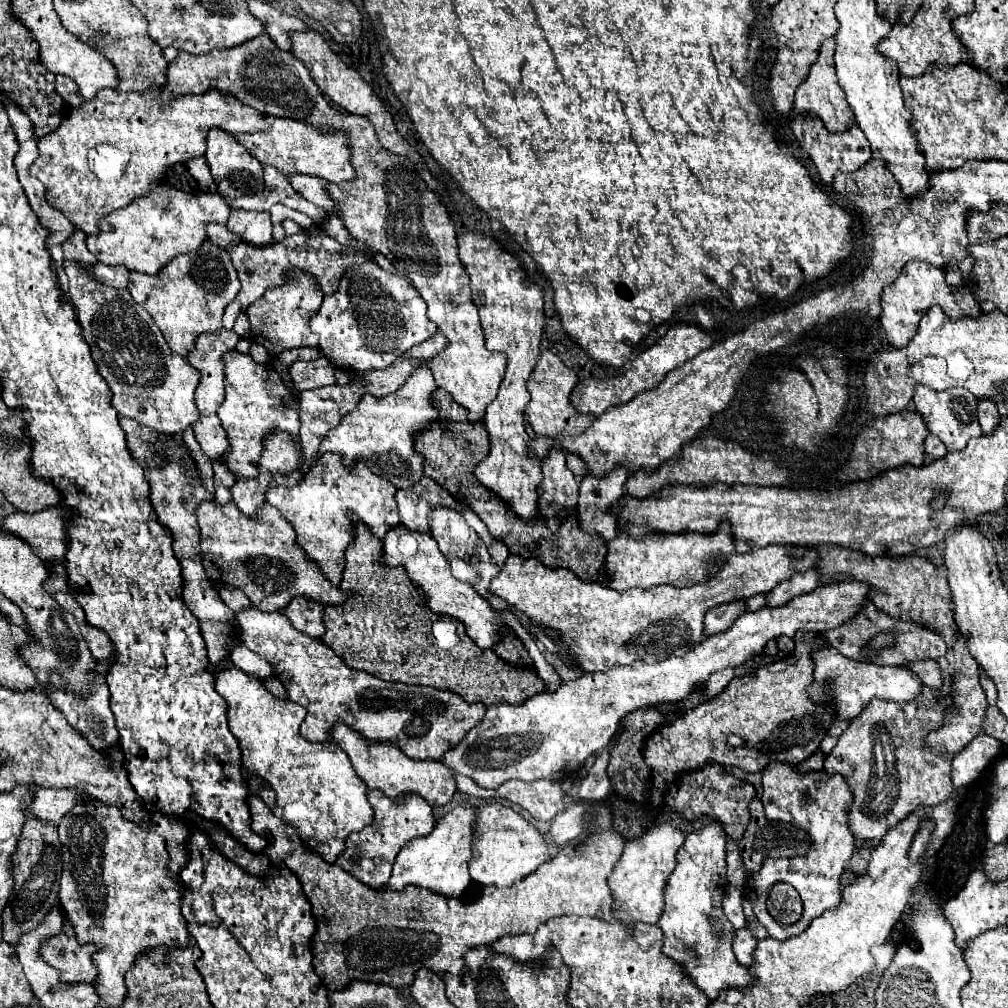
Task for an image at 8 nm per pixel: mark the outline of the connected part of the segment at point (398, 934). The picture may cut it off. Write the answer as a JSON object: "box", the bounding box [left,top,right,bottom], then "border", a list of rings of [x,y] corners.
{"box":[202,797,626,991],"border":[[[250,797],[250,815],[252,829],[268,841],[268,847],[258,855],[244,849],[222,827],[208,821],[202,823],[202,827],[212,837],[216,849],[224,851],[224,855],[242,869],[254,875],[266,875],[270,863],[284,863],[298,875],[318,925],[312,937],[312,963],[330,991],[342,989],[352,979],[384,981],[404,989],[420,967],[434,973],[448,973],[452,971],[452,963],[464,959],[470,949],[492,945],[504,933],[536,933],[538,925],[552,917],[586,915],[610,921],[612,893],[608,889],[608,875],[616,861],[620,861],[620,853],[626,845],[626,839],[618,833],[592,833],[588,837],[582,833],[514,887],[484,887],[480,899],[462,903],[460,899],[446,899],[446,895],[418,885],[408,885],[402,891],[372,889],[346,873],[340,865],[330,865],[320,855],[300,845],[296,829],[280,823],[260,797]]]}

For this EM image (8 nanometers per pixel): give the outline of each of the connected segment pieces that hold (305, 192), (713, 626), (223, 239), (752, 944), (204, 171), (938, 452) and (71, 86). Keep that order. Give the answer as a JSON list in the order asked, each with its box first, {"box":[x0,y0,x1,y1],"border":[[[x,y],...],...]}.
[{"box":[290,175,332,209],"border":[[[294,175],[290,179],[292,187],[310,203],[322,209],[332,209],[332,201],[328,201],[328,193],[324,193],[324,187],[328,181],[320,181],[318,177],[304,177],[304,175]]]},{"box":[704,601,744,637],"border":[[[734,601],[710,609],[704,619],[704,637],[726,631],[728,625],[732,625],[732,621],[736,621],[736,617],[740,617],[742,613],[744,613],[744,601]]]},{"box":[206,223,236,249],"border":[[[212,223],[212,225],[208,225],[206,231],[208,231],[208,237],[212,237],[212,241],[218,241],[218,245],[224,245],[224,249],[230,247],[230,241],[236,239],[236,235],[232,235],[224,225]]]},{"box":[734,929,756,965],"border":[[[738,929],[734,939],[734,955],[744,965],[752,965],[752,949],[756,949],[756,937],[748,929]]]},{"box":[186,157,216,193],"border":[[[192,157],[192,159],[188,159],[186,167],[188,167],[190,175],[200,183],[200,189],[204,193],[216,193],[216,185],[212,181],[212,175],[210,175],[210,169],[208,169],[204,157]]]},{"box":[926,435,946,459],"border":[[[928,435],[926,437],[926,453],[934,459],[940,459],[940,457],[946,457],[946,447],[944,443],[940,443],[940,439],[936,435]]]},{"box":[56,75,84,107],"border":[[[56,75],[56,93],[64,99],[66,105],[70,107],[80,107],[84,105],[84,95],[80,93],[78,85],[70,79],[70,77],[64,77],[64,75]]]}]

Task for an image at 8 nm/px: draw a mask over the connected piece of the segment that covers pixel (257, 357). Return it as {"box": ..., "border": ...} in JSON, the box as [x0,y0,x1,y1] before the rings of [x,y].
{"box":[248,342,272,363],"border":[[[254,342],[251,344],[248,355],[250,355],[254,361],[258,361],[258,363],[270,363],[270,361],[272,361],[270,355],[266,353],[265,347]]]}

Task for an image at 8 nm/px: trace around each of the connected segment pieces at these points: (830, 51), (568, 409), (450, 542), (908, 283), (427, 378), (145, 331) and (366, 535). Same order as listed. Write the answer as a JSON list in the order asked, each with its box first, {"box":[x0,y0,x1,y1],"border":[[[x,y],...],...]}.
[{"box":[794,39,854,133],"border":[[[828,39],[824,41],[824,45],[820,47],[820,57],[818,61],[812,65],[806,81],[800,85],[800,89],[796,91],[796,101],[794,101],[794,111],[800,113],[800,115],[810,115],[810,117],[818,117],[824,127],[830,131],[830,133],[846,133],[854,123],[854,113],[850,109],[850,105],[846,103],[846,97],[844,97],[844,91],[838,83],[838,77],[836,77],[836,69],[834,69],[834,49],[836,49],[836,41],[834,39]]]},{"box":[524,349,594,435],"border":[[[544,349],[538,357],[538,363],[534,371],[530,373],[530,379],[526,383],[532,399],[526,405],[524,419],[526,423],[538,433],[538,435],[580,435],[588,425],[592,425],[594,417],[580,417],[570,403],[572,389],[578,383],[578,377],[572,369],[569,369],[552,351]]]},{"box":[430,507,512,611],"border":[[[436,507],[430,515],[430,521],[432,521],[432,531],[430,535],[436,539],[438,543],[438,549],[442,551],[442,555],[450,561],[450,567],[452,567],[452,575],[458,577],[460,581],[466,581],[470,583],[476,591],[480,591],[494,609],[498,611],[512,611],[506,601],[500,601],[498,597],[492,597],[488,593],[488,585],[492,581],[492,577],[496,577],[496,573],[500,573],[500,567],[496,567],[490,559],[490,553],[486,549],[486,545],[480,541],[480,537],[476,535],[476,531],[464,521],[464,517],[456,511],[450,511],[450,509],[442,509],[442,507]]]},{"box":[882,261,980,347],"border":[[[910,261],[908,267],[900,273],[900,277],[884,289],[882,293],[882,327],[888,333],[888,339],[894,347],[904,347],[908,341],[916,335],[920,317],[932,307],[940,305],[948,319],[958,321],[962,317],[978,317],[980,305],[976,301],[976,295],[968,287],[950,287],[944,281],[946,271],[938,269],[926,261]]]},{"box":[318,367,436,489],"border":[[[420,367],[398,391],[380,399],[374,395],[364,395],[356,409],[352,409],[338,427],[326,433],[318,453],[340,453],[346,469],[352,469],[364,459],[372,473],[384,477],[396,489],[408,489],[416,485],[416,481],[422,477],[422,457],[414,453],[414,433],[436,421],[436,409],[430,405],[434,391],[436,383],[432,371],[428,367]]]},{"box":[62,227,200,435],"border":[[[76,227],[72,237],[62,243],[62,249],[70,301],[78,309],[82,335],[92,349],[98,371],[114,393],[114,409],[122,417],[136,419],[140,425],[152,427],[158,433],[172,435],[188,429],[198,417],[198,409],[194,405],[194,389],[200,381],[200,375],[196,373],[196,369],[192,369],[188,361],[184,361],[184,357],[172,353],[150,313],[144,307],[136,305],[128,289],[116,289],[96,281],[84,265],[66,265],[96,263],[96,257],[86,249],[86,233],[82,229]]]},{"box":[322,515,546,707],"border":[[[348,515],[354,527],[354,539],[346,549],[346,569],[344,569],[344,577],[340,583],[342,591],[352,591],[352,595],[340,603],[340,605],[326,605],[324,611],[324,625],[326,625],[326,635],[322,637],[322,641],[352,669],[358,671],[366,671],[378,679],[384,681],[398,681],[398,683],[406,683],[406,685],[426,685],[426,687],[434,687],[434,689],[446,689],[446,691],[454,691],[458,693],[464,701],[468,703],[482,703],[484,707],[488,705],[496,705],[500,701],[508,701],[508,703],[524,703],[526,699],[530,699],[532,695],[546,691],[544,681],[536,675],[536,671],[532,669],[516,669],[512,665],[508,665],[506,661],[502,661],[492,649],[482,651],[464,631],[464,625],[454,621],[458,629],[458,645],[454,645],[452,649],[440,649],[436,645],[436,639],[432,635],[432,623],[438,621],[436,613],[432,613],[424,601],[422,601],[422,593],[420,587],[412,587],[410,583],[414,583],[404,567],[390,567],[384,561],[384,553],[382,553],[382,541],[370,533],[370,529],[360,521],[358,515]]]}]

